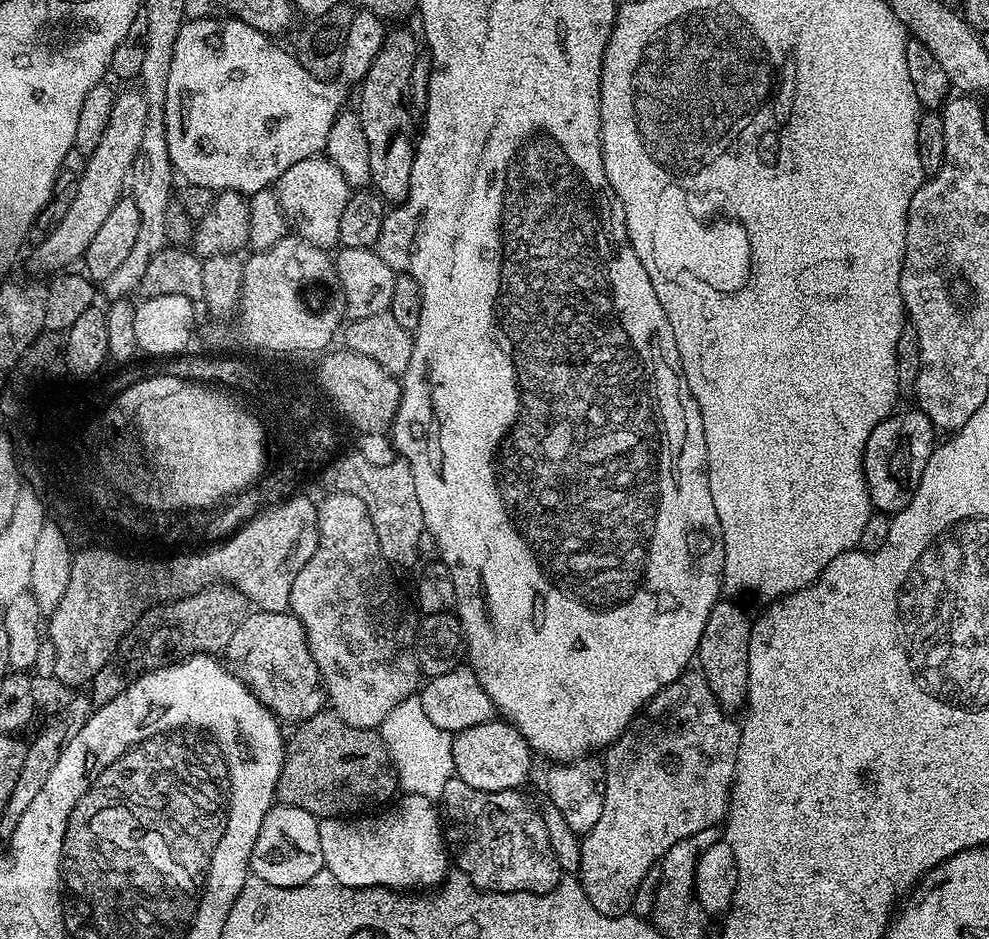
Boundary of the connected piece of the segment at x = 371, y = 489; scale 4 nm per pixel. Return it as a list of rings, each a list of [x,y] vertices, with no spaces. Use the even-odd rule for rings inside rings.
[[[344,456],[331,465],[335,491],[354,494],[366,502],[382,554],[393,565],[412,564],[418,560],[418,542],[425,539],[426,529],[422,518],[422,502],[418,502],[418,490],[408,461],[395,458],[389,464],[375,464],[364,456]]]

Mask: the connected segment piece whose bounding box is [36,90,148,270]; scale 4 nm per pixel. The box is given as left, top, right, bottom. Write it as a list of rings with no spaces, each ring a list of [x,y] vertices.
[[[143,91],[120,92],[115,97],[109,124],[102,134],[101,142],[87,157],[84,171],[80,174],[76,197],[74,202],[70,202],[70,210],[66,210],[66,215],[62,217],[62,222],[58,222],[56,229],[39,241],[36,260],[42,267],[64,270],[83,257],[94,234],[98,234],[102,222],[106,222],[110,210],[114,210],[121,196],[125,195],[134,166],[134,154],[138,154],[142,132],[146,130],[147,117],[148,103]]]

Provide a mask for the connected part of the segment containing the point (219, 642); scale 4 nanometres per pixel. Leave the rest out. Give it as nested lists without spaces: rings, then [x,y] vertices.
[[[213,584],[202,592],[149,608],[124,635],[110,662],[106,662],[106,666],[102,666],[102,670],[98,670],[92,679],[90,699],[93,705],[99,706],[118,698],[118,694],[125,692],[137,676],[169,663],[170,658],[223,653],[234,638],[236,628],[246,622],[249,611],[248,597],[226,584]]]

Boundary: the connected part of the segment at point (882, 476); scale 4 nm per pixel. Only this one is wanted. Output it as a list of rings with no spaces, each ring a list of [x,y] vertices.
[[[919,410],[899,412],[878,422],[878,426],[870,430],[870,438],[866,438],[864,477],[872,507],[880,514],[901,512],[910,498],[914,498],[922,470],[926,470],[926,462],[930,462],[932,451],[938,443],[938,429],[930,422],[927,414]]]

